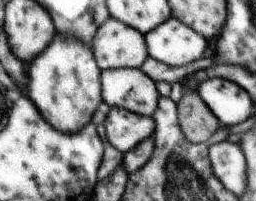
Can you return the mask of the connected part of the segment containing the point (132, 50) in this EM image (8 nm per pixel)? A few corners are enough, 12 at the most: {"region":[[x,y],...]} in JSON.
{"region":[[112,16],[91,50],[101,71],[140,69],[145,35]]}

